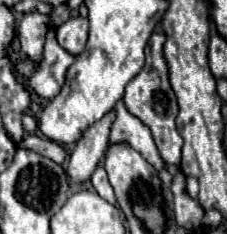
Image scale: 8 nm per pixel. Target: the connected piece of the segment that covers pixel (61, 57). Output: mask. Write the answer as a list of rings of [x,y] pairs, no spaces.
[[[48,30],[46,44],[44,44],[44,56],[40,64],[34,64],[30,60],[24,60],[16,66],[16,70],[30,80],[32,90],[42,98],[54,98],[58,96],[58,90],[62,88],[62,82],[66,82],[66,70],[72,66],[74,56],[68,54],[58,42],[54,30]]]

